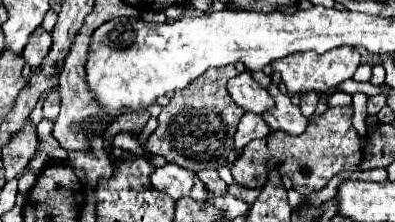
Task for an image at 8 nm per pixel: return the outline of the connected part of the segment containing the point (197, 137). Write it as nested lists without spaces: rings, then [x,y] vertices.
[[[242,63],[230,67],[210,67],[206,75],[200,75],[186,89],[178,89],[170,103],[162,107],[158,115],[158,127],[146,143],[146,151],[162,155],[166,161],[176,163],[190,171],[218,169],[236,159],[234,153],[234,133],[244,115],[226,91],[228,77],[240,75],[244,71]]]

